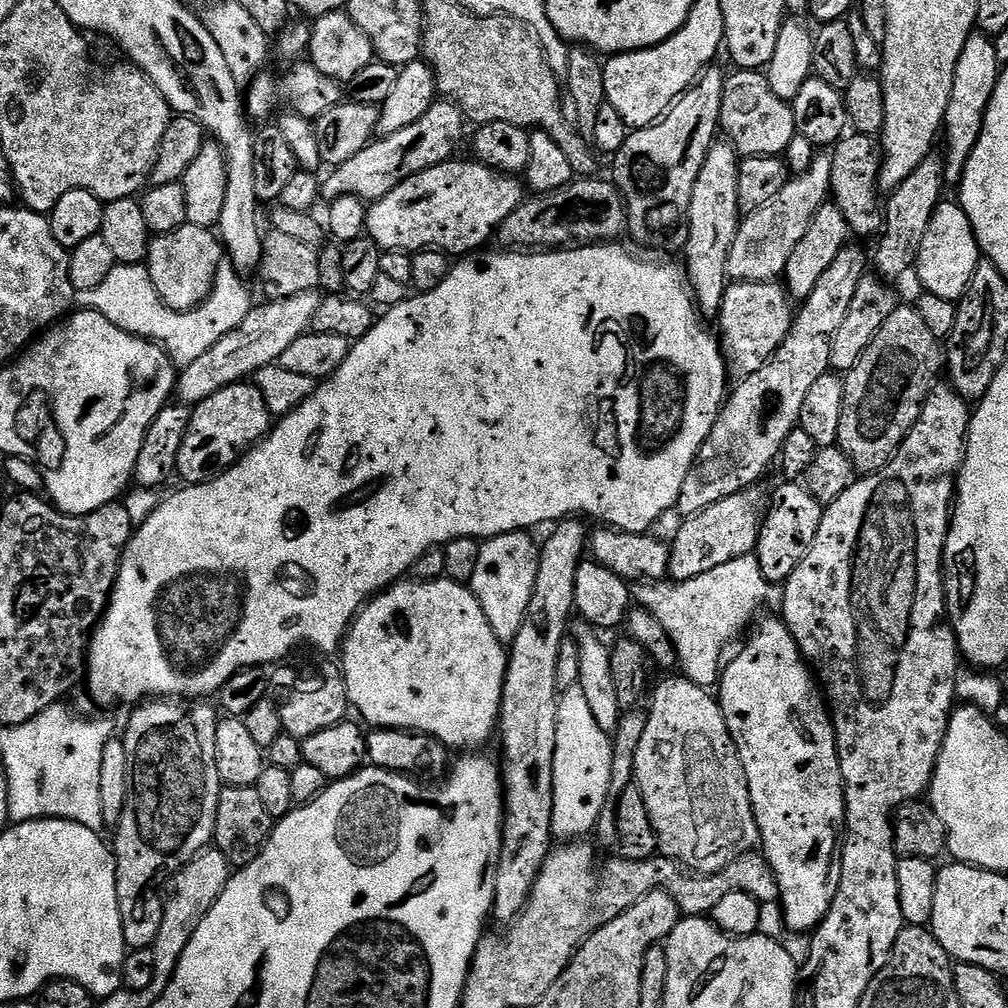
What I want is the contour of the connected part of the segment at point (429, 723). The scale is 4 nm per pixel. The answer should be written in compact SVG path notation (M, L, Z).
M405 578L376 593L361 608L342 641L343 660L349 705L360 711L359 719L365 725L421 732L442 741L448 750L479 749L476 747L497 731L508 652L494 630L490 630L490 622L486 622L486 614L482 614L471 587L461 581Z

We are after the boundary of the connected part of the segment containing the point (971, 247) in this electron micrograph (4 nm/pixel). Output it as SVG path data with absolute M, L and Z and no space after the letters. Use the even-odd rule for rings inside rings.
M941 202L934 210L934 218L930 218L926 238L922 238L922 250L918 250L914 275L920 279L921 289L934 294L934 298L959 302L966 294L970 278L974 278L981 259L982 253L966 210L956 202Z

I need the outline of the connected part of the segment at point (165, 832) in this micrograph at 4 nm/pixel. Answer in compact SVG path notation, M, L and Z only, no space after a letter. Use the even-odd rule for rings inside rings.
M152 698L141 703L135 709L136 713L128 720L128 729L122 733L122 739L126 746L126 758L128 759L128 797L126 806L122 810L122 818L115 825L116 844L114 843L114 855L116 857L116 889L118 890L118 910L122 914L122 934L124 943L129 949L151 948L158 938L158 930L162 927L162 914L164 913L164 896L162 889L176 875L177 870L186 866L199 852L205 851L213 843L216 834L216 815L218 814L218 798L220 797L221 783L218 774L218 762L216 761L216 726L218 723L217 709L211 708L211 703L200 698Z

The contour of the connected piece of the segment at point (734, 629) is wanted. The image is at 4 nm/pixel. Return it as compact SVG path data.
M755 555L734 558L734 562L725 562L715 570L706 570L706 574L698 574L698 578L679 582L669 582L667 579L643 579L637 581L634 588L638 593L639 607L654 614L654 618L658 618L658 622L662 622L662 626L676 650L679 671L690 682L709 690L717 687L722 671L722 661L725 659L724 651L727 650L728 643L738 639L740 635L743 637L749 631L750 625L753 623L752 616L761 615L760 607L764 603L772 604L775 600L777 603L778 600L777 585L771 584L764 577L762 566L758 566Z

